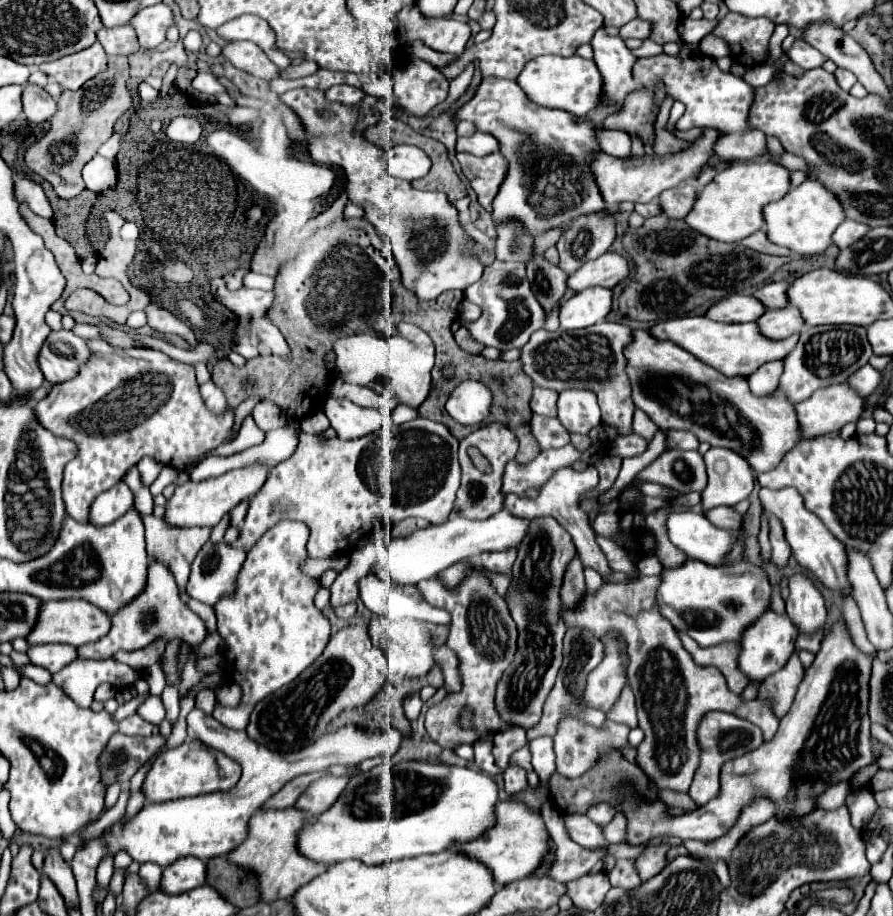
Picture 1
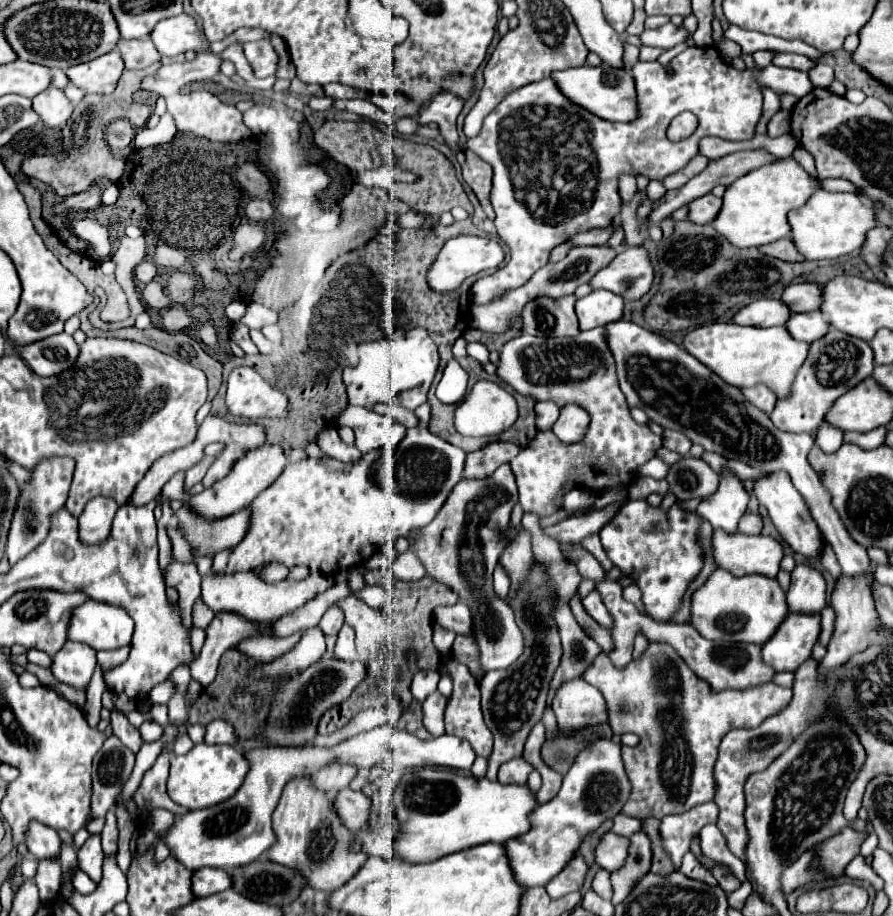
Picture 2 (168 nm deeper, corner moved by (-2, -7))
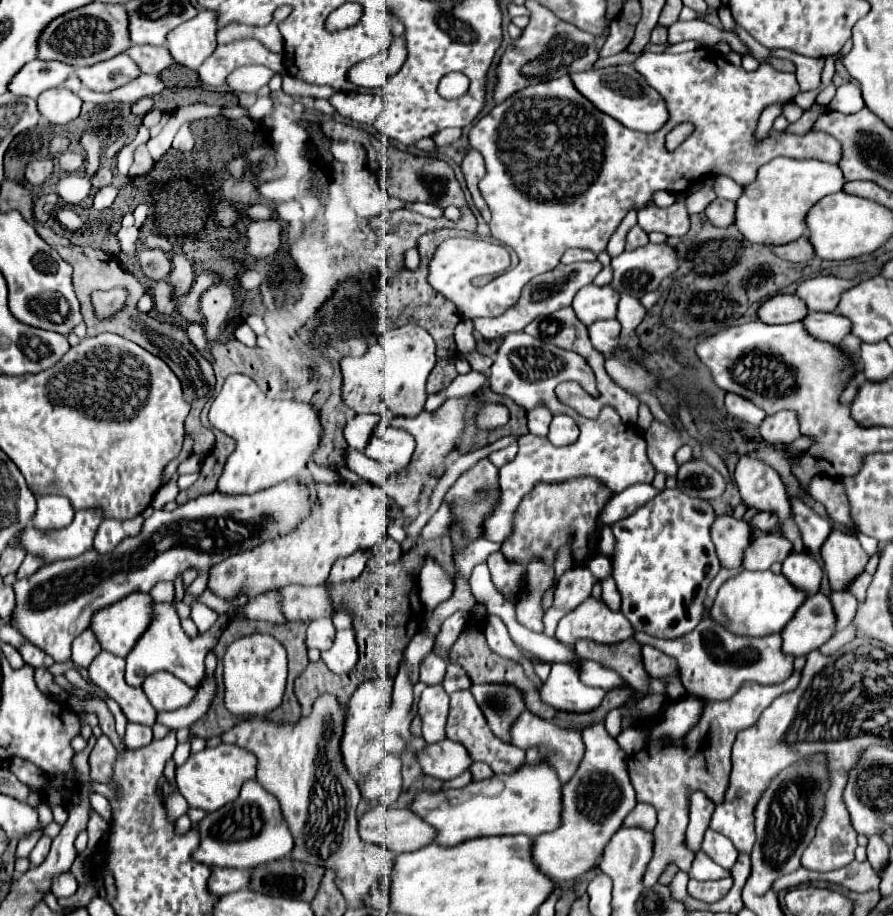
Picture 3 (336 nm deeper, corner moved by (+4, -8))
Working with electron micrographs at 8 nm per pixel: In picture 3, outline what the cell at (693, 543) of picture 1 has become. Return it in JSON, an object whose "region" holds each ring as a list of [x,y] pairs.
{"region":[[[763,533],[749,543],[743,555],[743,563],[741,563],[743,569],[763,571],[763,569],[769,569],[777,561],[779,563],[785,561],[785,557],[791,551],[791,543],[783,535],[781,537],[773,537],[773,535],[779,535],[779,533]]]}

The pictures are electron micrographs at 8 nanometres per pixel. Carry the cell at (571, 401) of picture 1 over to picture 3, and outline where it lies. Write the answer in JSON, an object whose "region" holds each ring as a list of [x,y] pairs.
{"region":[[[553,415],[553,421],[551,421],[547,437],[557,447],[569,445],[569,443],[573,443],[579,437],[577,423],[569,415]]]}

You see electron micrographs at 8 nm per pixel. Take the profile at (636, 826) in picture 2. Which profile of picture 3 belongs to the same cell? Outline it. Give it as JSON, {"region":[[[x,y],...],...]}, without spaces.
{"region":[[[637,803],[637,807],[625,817],[625,823],[623,823],[623,827],[641,827],[647,831],[653,831],[655,825],[657,825],[655,809],[645,803]]]}

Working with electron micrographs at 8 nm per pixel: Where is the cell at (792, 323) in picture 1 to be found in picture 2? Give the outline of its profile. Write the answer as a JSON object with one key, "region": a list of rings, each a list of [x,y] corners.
{"region":[[[821,312],[793,314],[785,326],[787,326],[787,330],[791,330],[793,338],[799,338],[803,342],[815,342],[831,330],[829,322],[823,318]]]}

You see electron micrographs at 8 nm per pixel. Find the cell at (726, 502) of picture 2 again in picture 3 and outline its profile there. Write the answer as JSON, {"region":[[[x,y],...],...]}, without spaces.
{"region":[[[717,515],[711,527],[711,539],[723,567],[741,567],[743,549],[751,543],[751,527],[733,515]]]}

